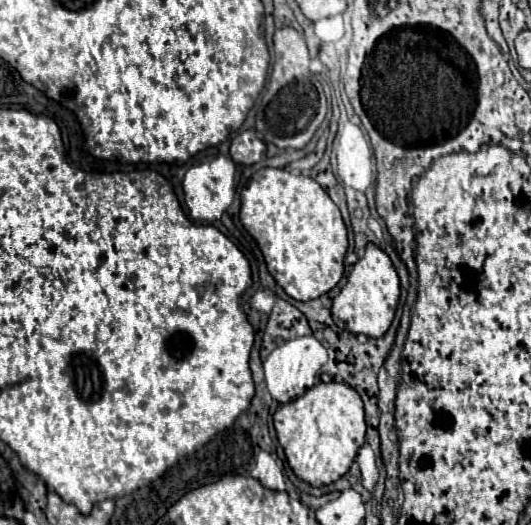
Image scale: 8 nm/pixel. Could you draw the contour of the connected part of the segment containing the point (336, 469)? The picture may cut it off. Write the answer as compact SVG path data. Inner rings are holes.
M318 382L300 398L276 410L274 428L294 474L312 486L330 484L350 470L358 448L364 444L366 422L362 398L344 382Z

